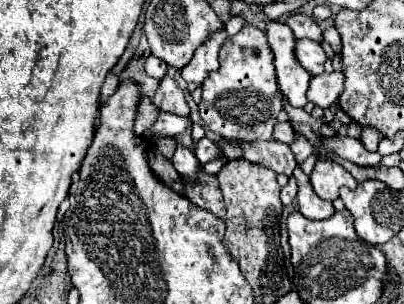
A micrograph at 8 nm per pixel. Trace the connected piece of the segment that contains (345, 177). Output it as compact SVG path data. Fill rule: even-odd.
M318 160L310 180L312 180L314 192L322 200L330 200L330 202L334 202L338 198L338 190L342 186L356 188L356 180L352 178L352 174L346 172L340 164L336 164L332 160Z

